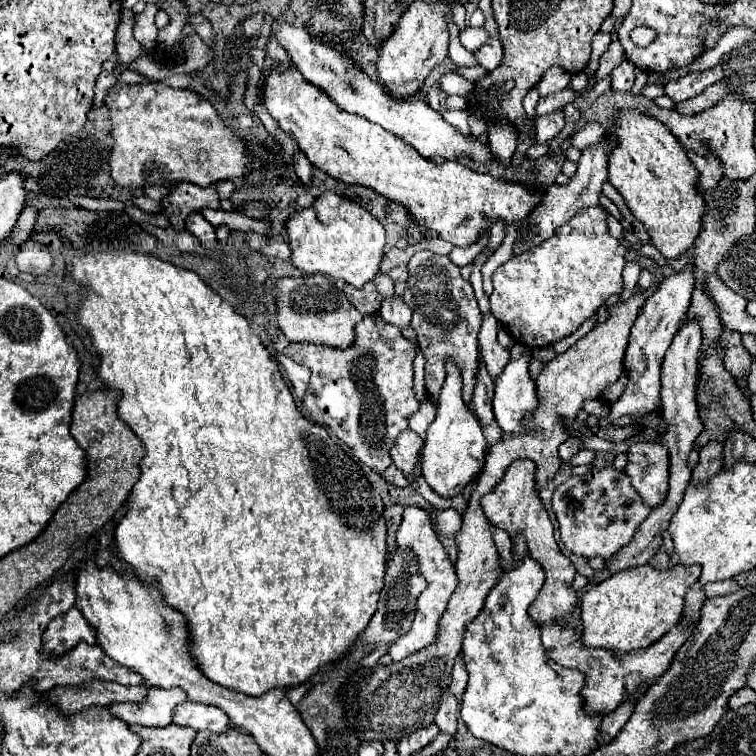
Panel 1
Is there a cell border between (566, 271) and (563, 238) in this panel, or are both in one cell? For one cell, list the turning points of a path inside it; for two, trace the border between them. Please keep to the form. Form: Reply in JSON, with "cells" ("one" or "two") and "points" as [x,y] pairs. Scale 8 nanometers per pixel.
{"cells":"one","points":[[564,266],[572,255]]}

